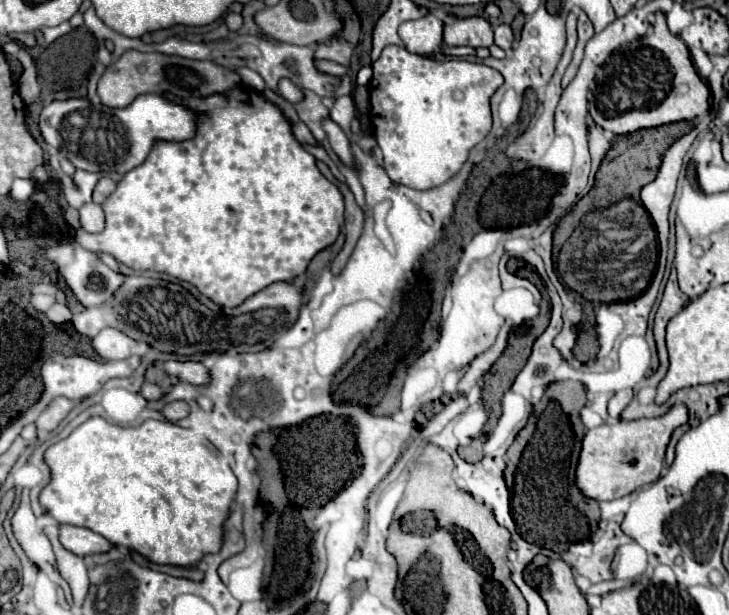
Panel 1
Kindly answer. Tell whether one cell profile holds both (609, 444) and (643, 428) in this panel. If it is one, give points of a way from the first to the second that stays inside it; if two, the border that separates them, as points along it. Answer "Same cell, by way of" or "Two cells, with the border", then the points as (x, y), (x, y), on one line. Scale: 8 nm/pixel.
Same cell, by way of (626, 430)

